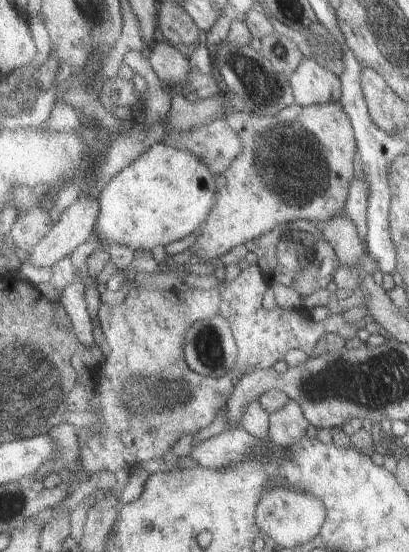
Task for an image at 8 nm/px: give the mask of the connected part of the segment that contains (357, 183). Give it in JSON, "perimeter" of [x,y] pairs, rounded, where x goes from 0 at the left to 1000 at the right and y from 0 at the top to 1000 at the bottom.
{"perimeter":[[[888,313],[863,324],[851,350],[851,364],[841,375],[841,391],[868,402],[878,426],[892,437],[900,428],[900,371],[905,335],[888,321]]]}

